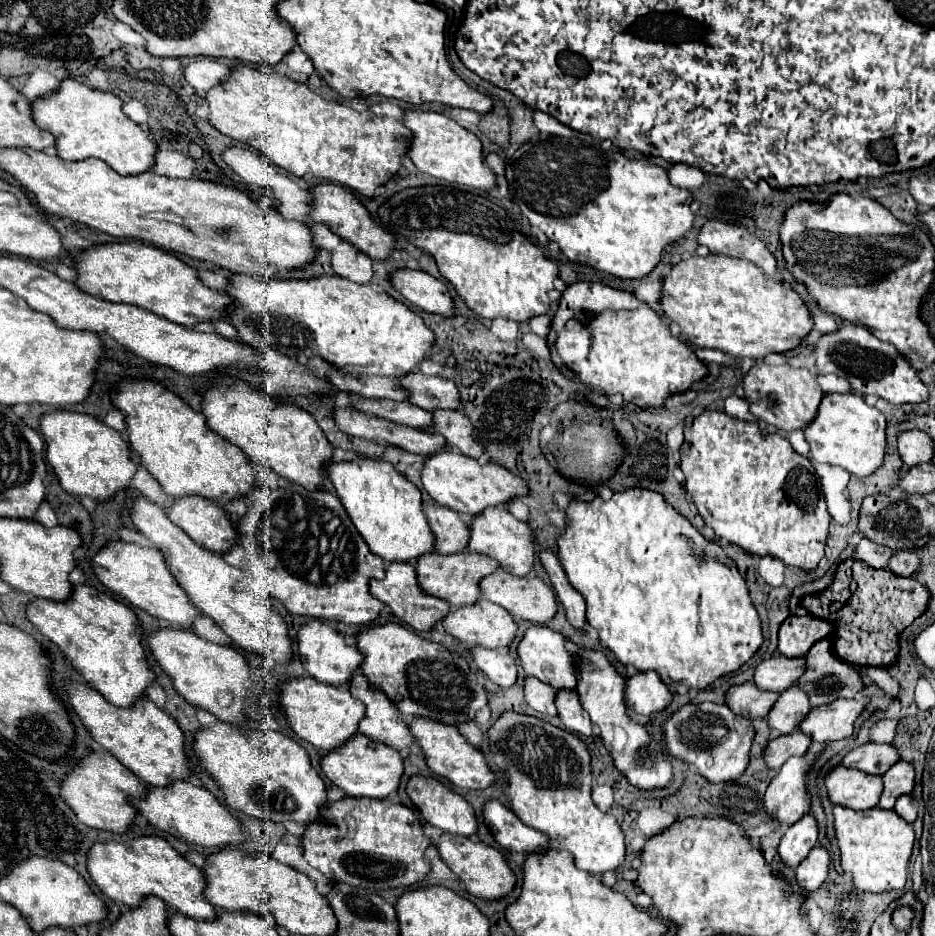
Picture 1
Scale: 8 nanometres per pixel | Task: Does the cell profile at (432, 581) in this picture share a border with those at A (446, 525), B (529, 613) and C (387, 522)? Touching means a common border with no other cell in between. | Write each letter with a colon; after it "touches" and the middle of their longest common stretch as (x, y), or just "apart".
A: touches (448, 553)
B: touches (482, 579)
C: touches (423, 554)

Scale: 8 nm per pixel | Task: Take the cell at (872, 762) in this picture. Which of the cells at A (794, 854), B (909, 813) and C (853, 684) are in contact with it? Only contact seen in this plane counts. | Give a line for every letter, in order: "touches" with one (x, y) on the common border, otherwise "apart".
A: apart
B: apart
C: apart

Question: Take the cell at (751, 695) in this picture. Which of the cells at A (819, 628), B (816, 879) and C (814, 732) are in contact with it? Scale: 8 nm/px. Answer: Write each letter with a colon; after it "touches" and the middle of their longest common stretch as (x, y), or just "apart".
A: apart
B: apart
C: apart

